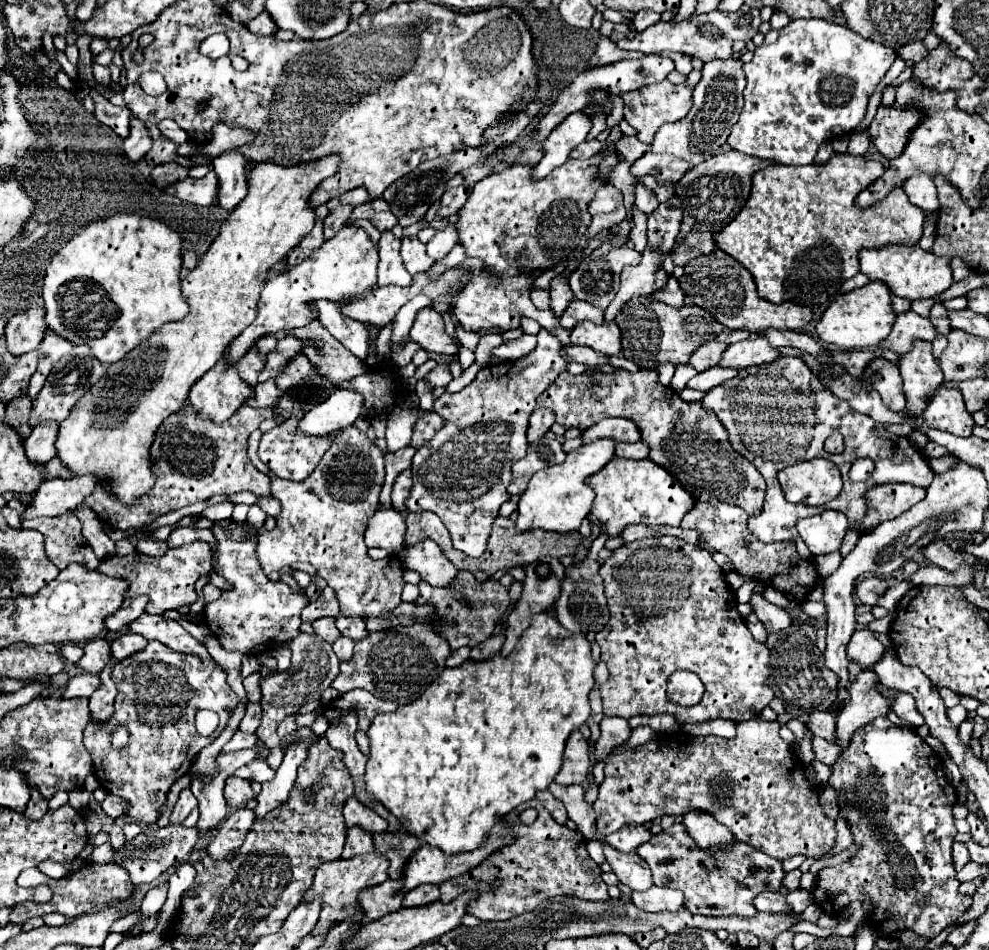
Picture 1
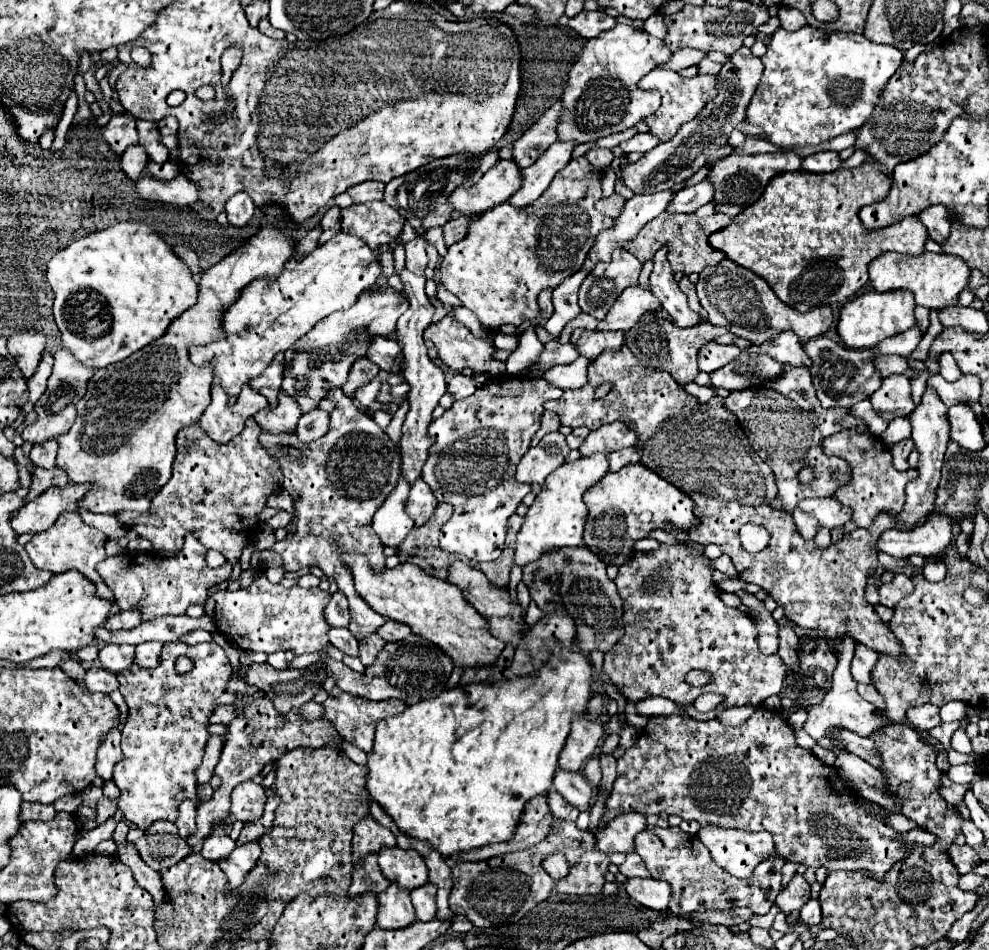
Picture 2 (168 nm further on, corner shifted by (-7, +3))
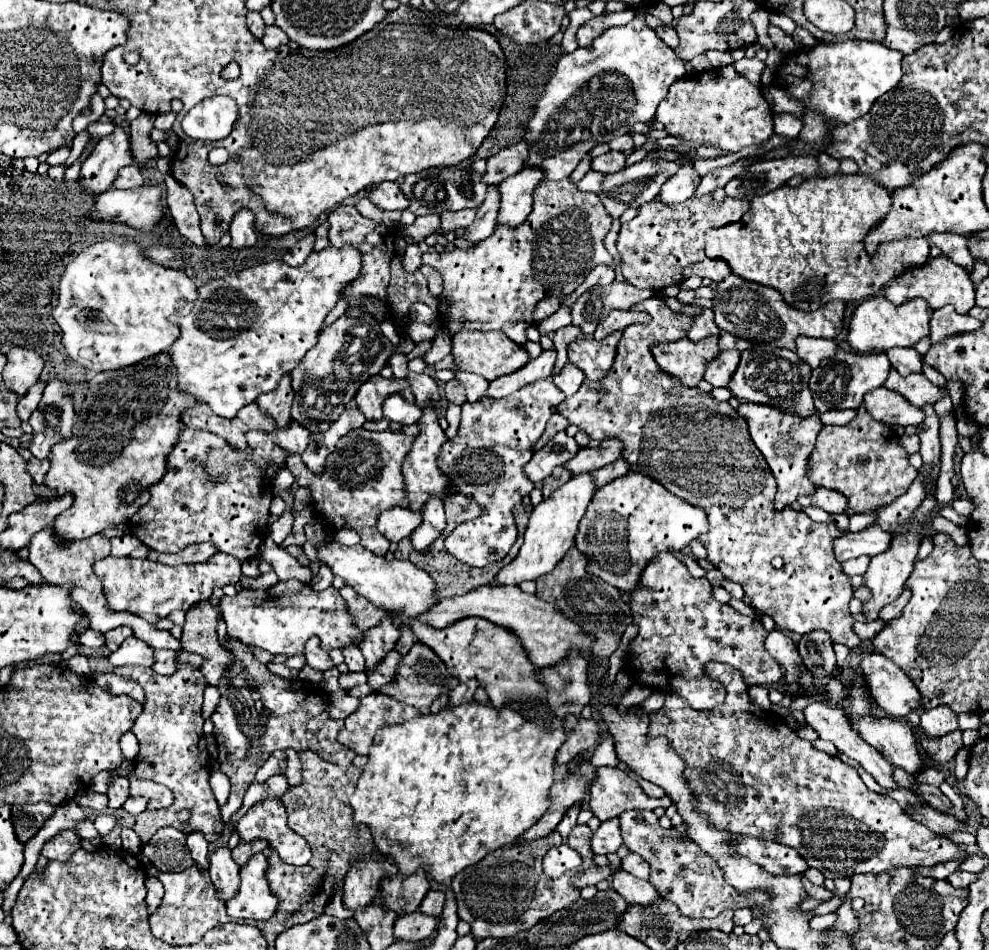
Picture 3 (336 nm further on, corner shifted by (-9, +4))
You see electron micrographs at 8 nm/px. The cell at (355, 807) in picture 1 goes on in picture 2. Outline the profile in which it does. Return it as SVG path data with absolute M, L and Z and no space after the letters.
M366 816L366 820L358 822L358 826L354 826L352 864L358 864L368 854L380 852L384 848L396 848L396 838L388 828L380 826L372 816Z

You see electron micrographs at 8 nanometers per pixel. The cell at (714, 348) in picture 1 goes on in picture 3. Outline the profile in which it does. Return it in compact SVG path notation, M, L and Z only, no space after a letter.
M720 351L712 363L708 363L708 369L704 373L704 379L714 387L726 387L730 381L730 375L736 371L740 361L738 351Z

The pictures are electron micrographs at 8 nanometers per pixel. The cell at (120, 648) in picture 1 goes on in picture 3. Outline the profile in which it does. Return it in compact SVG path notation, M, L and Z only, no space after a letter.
M154 651L154 665L152 669L160 675L172 675L176 671L176 653L174 651Z

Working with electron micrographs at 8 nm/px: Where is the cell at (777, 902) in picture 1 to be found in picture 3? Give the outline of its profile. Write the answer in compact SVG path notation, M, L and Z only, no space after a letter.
M802 877L802 883L804 883L804 889L808 891L808 899L800 905L800 907L804 907L804 911L810 911L810 909L814 909L818 903L828 901L828 899L832 897L830 891L826 891L824 887L818 887L818 885L810 883L806 877Z

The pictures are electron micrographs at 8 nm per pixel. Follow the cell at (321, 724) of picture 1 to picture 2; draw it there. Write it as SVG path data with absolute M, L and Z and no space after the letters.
M342 738L342 746L345 754L356 764L365 765L367 762L367 754L358 748L357 746L351 744L347 740Z

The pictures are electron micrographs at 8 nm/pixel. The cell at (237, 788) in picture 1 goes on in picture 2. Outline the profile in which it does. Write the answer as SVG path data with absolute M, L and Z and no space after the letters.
M252 780L238 784L232 792L232 814L240 822L256 822L262 816L266 804L266 790Z

